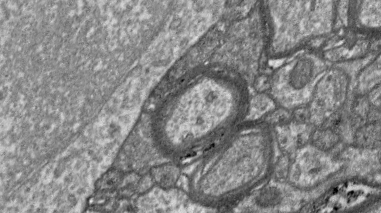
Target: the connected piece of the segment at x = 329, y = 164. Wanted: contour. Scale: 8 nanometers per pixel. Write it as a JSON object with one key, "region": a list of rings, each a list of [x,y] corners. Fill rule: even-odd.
{"region":[[[309,142],[291,154],[287,181],[301,189],[313,188],[342,168],[342,160]]]}

